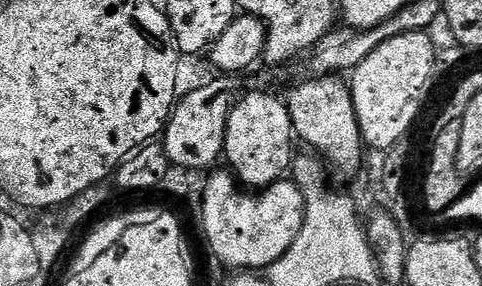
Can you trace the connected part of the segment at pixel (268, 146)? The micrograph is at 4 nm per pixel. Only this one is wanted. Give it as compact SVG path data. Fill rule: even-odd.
M246 93L233 105L230 118L227 120L225 146L223 158L227 160L228 169L232 171L238 182L246 188L264 188L273 182L282 181L286 177L285 169L290 169L294 161L293 142L293 121L289 115L289 107L284 101L281 102L273 94L250 94Z

